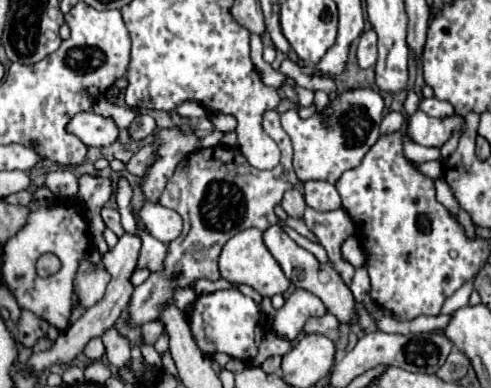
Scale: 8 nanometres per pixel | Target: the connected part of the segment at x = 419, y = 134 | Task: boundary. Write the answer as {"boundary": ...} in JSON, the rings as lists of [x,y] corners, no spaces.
{"boundary":[[[416,111],[410,117],[406,133],[412,137],[412,141],[426,145],[426,147],[442,147],[454,131],[460,131],[464,125],[462,115],[450,115],[444,119],[428,117],[422,111]]]}

